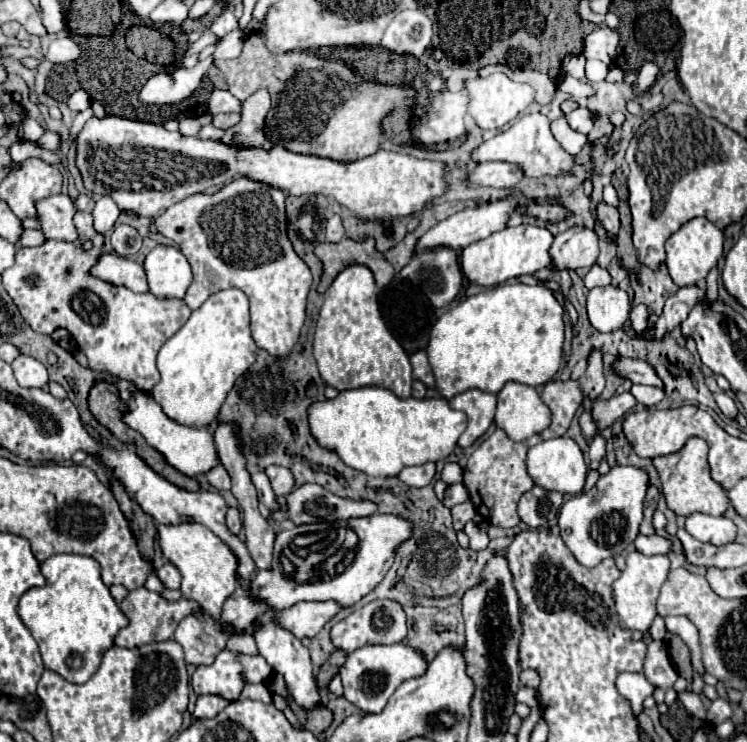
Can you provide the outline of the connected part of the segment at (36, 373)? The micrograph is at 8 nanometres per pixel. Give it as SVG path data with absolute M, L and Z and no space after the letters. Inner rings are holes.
M19 354L13 360L11 366L13 366L15 378L21 386L25 386L25 388L43 388L43 386L47 386L47 370L35 358Z

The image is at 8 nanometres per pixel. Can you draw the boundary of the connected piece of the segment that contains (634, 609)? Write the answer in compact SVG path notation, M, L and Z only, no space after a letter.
M637 550L627 556L627 568L613 582L613 602L615 602L617 620L619 620L621 628L631 630L631 632L635 632L635 630L647 632L651 628L651 622L657 616L655 602L657 602L659 590L667 578L667 574L669 574L667 556L645 556L645 554L637 554Z

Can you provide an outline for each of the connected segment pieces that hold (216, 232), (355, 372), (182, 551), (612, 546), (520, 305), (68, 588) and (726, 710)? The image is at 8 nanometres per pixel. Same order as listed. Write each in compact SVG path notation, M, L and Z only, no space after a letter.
M243 176L213 196L205 196L205 194L189 196L181 202L173 204L169 210L165 210L159 218L153 220L155 228L163 236L167 236L179 244L181 252L185 254L185 258L191 264L193 282L183 298L185 304L191 310L195 310L207 300L209 294L219 292L221 288L243 290L251 302L253 340L259 348L267 350L271 356L277 356L277 358L285 358L291 352L291 348L295 346L295 342L299 340L299 332L305 324L307 294L313 284L311 270L295 254L293 244L287 236L285 198L287 196L283 190Z
M347 266L331 284L331 288L325 292L325 304L319 312L319 322L315 330L315 342L313 342L313 354L321 372L321 378L325 384L337 388L337 390L349 390L349 388L361 388L361 386L381 386L391 390L399 398L411 396L411 362L401 344L393 338L389 328L385 326L381 312L379 312L379 300L377 300L377 286L373 280L373 272L367 266Z
M181 522L175 526L169 524L159 524L157 526L157 536L159 544L163 550L163 556L181 572L181 592L183 598L197 602L207 614L221 614L221 606L225 598L237 588L237 578L235 578L235 568L237 568L237 558L225 546L211 530L207 530L203 524L193 524L193 522Z
M613 466L609 474L599 476L597 484L589 492L563 502L559 512L561 538L583 566L597 566L605 558L613 558L633 544L643 518L647 482L649 476L641 468Z
M499 284L461 300L457 306L449 308L431 330L427 356L437 382L437 390L449 400L473 388L497 394L507 382L541 386L553 380L563 360L563 338L565 338L563 312L565 310L557 300L555 290L541 284L537 286Z
M55 554L41 564L41 572L47 578L47 584L43 588L31 588L21 596L19 616L23 624L29 628L29 632L33 634L35 642L39 644L43 666L63 676L67 682L83 684L97 672L103 652L113 646L117 632L123 626L127 626L129 620L119 610L117 602L111 598L109 588L101 580L101 574L99 574L101 568L93 558L79 556L79 554Z
M717 698L717 700L711 704L711 708L707 710L707 722L713 724L713 726L717 726L717 724L729 720L729 718L731 718L731 704L729 704L729 700Z

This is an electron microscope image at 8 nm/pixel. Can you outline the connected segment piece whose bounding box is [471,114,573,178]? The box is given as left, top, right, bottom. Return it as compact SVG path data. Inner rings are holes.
M527 114L521 116L517 122L511 124L511 128L499 132L497 136L485 140L481 146L477 146L471 152L471 160L475 162L509 162L521 168L523 176L527 178L537 178L537 176L557 176L559 172L569 172L573 168L573 156L567 154L561 144L553 138L549 130L549 120L543 114Z

